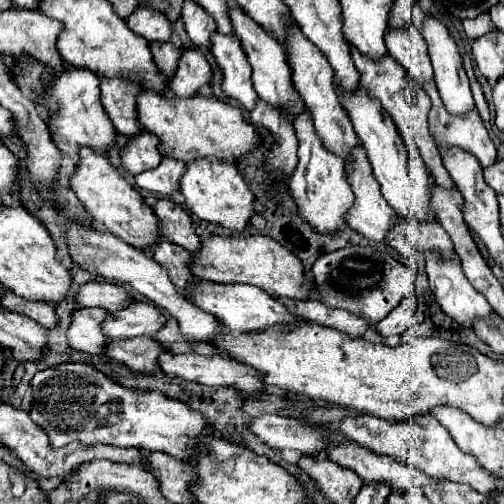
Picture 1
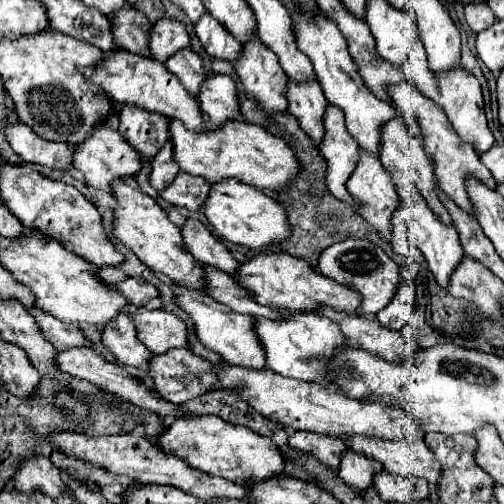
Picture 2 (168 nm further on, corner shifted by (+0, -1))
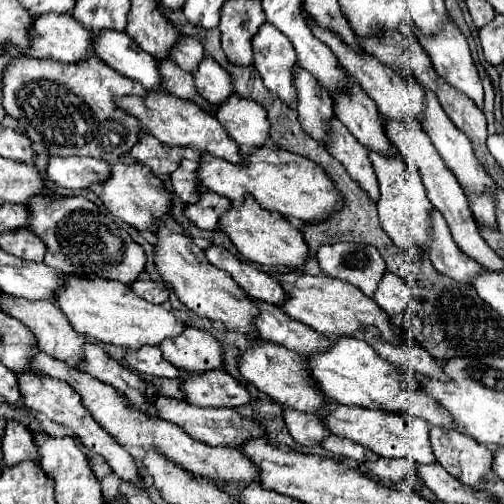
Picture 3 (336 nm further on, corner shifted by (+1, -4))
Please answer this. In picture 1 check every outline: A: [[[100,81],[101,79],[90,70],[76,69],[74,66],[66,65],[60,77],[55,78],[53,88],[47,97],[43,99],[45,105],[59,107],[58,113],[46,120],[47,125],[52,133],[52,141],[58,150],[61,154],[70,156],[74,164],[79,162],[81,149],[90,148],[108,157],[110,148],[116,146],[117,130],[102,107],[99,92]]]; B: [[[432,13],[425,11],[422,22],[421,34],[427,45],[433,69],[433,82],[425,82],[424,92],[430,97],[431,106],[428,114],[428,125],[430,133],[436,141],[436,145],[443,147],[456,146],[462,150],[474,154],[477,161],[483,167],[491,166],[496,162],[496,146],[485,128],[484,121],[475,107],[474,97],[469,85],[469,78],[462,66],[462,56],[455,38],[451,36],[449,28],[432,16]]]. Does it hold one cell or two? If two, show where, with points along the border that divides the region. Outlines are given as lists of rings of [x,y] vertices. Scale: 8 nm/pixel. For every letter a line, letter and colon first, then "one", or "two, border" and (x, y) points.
A: one
B: two, border (434, 82), (441, 102), (451, 113), (460, 114), (474, 107)

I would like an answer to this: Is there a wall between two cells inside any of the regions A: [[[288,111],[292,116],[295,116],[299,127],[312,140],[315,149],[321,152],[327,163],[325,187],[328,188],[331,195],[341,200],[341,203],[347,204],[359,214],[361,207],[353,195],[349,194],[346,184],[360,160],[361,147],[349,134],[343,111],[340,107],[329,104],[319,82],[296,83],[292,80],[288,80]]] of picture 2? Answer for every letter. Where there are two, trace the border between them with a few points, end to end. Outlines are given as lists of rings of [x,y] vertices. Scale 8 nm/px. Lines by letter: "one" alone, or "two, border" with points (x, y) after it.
A: two, border (329, 104), (323, 114), (322, 124), (324, 133), (320, 149)

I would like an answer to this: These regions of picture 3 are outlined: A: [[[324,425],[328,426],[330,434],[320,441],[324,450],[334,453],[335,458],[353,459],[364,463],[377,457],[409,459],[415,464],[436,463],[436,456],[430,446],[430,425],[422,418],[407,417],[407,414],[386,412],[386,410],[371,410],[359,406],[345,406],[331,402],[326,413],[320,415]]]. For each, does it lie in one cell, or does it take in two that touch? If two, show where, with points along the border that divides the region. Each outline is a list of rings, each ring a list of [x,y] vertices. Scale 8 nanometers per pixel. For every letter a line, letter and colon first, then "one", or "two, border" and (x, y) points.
A: two, border (330, 433), (346, 437), (371, 449), (378, 456)

